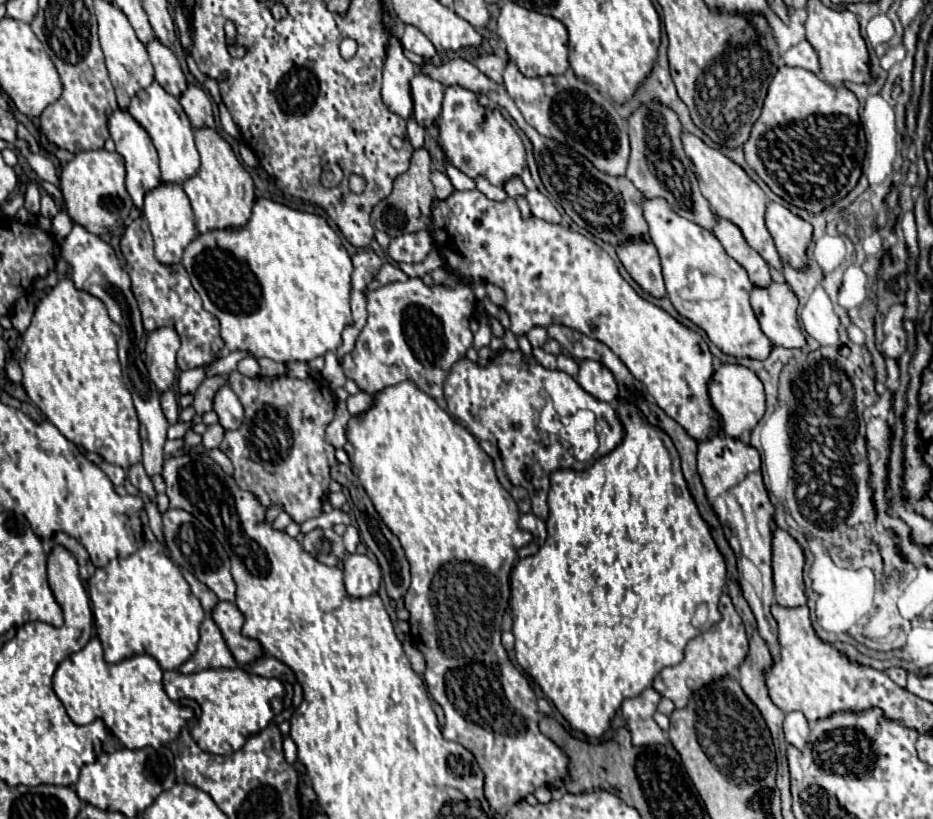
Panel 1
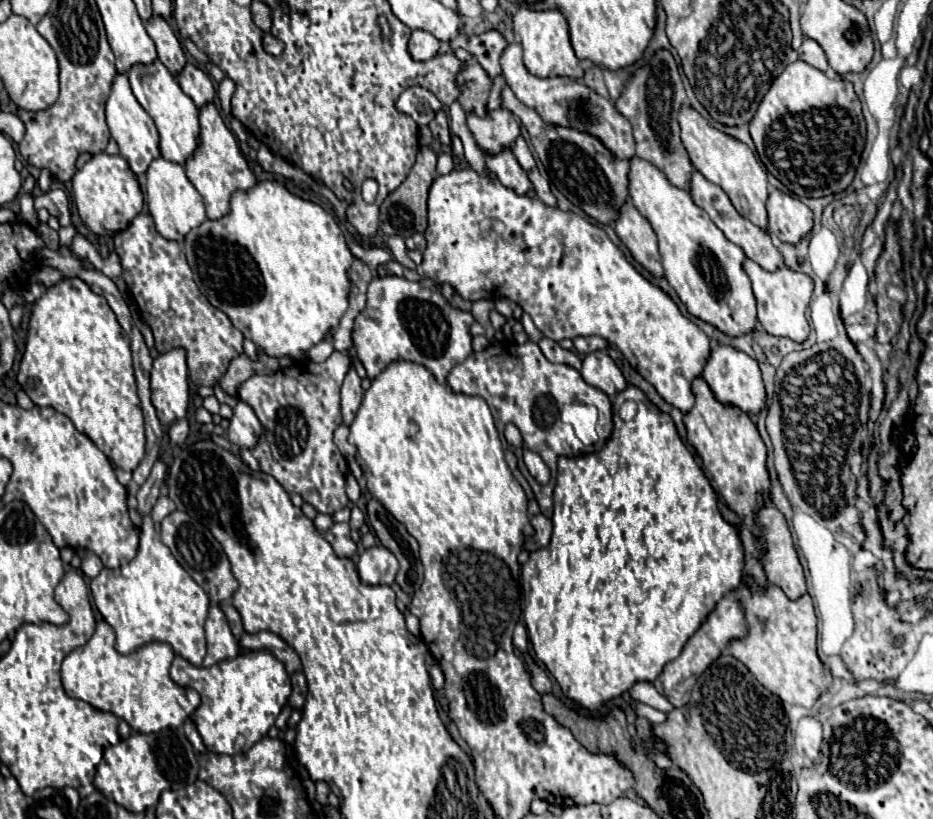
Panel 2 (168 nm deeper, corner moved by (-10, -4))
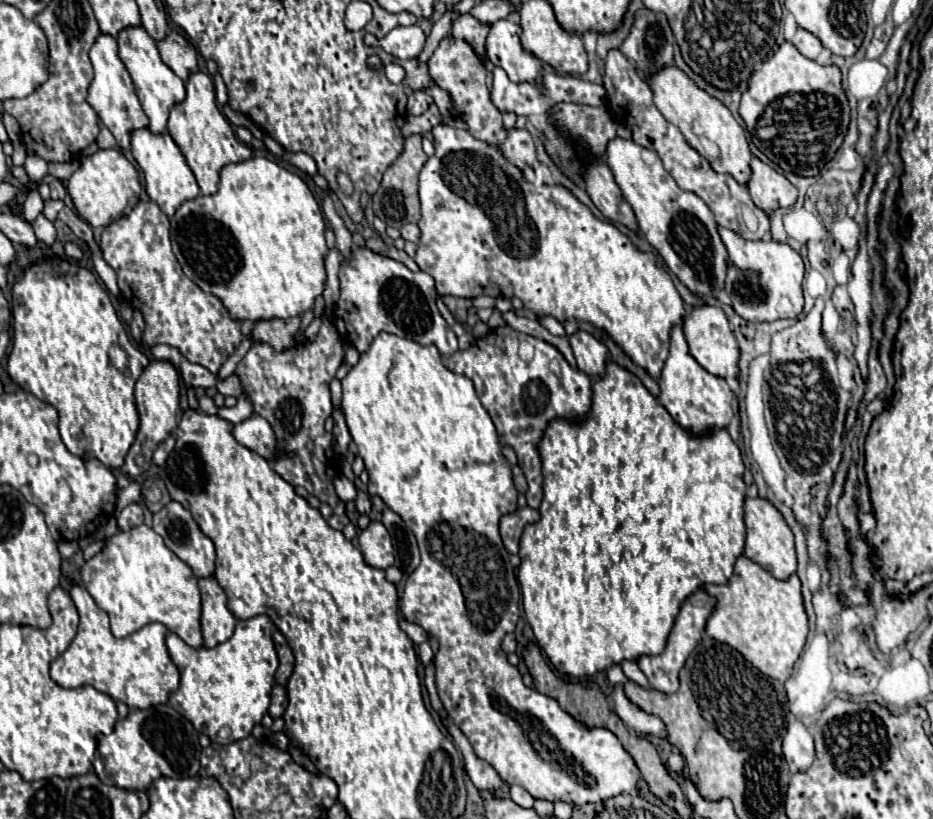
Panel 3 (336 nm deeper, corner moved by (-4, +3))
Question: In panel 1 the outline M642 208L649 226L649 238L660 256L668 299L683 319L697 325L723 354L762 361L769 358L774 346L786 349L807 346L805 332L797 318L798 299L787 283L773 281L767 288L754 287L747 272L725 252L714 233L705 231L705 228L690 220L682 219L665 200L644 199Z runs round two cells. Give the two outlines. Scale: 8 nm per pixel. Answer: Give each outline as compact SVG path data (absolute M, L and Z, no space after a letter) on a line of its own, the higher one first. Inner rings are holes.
M644 199L643 215L649 226L651 242L653 242L660 256L663 278L668 299L675 310L687 321L697 325L707 338L728 356L736 358L749 358L752 360L766 360L773 351L774 344L763 334L755 312L751 306L750 298L754 285L751 284L747 272L725 252L714 233L705 231L705 228L682 219L675 214L662 199Z
M773 281L767 288L753 287L750 302L761 331L774 346L786 349L807 346L797 318L798 299L787 283Z

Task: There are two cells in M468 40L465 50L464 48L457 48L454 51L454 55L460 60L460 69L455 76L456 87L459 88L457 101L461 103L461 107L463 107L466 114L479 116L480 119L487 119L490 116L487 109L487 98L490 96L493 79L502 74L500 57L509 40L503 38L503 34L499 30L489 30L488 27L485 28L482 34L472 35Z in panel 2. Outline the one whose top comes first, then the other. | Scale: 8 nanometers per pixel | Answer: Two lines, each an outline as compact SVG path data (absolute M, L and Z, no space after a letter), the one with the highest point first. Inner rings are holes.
M487 27L482 34L472 35L468 40L466 50L475 55L487 74L492 79L502 74L500 57L503 49L507 47L508 38L503 38L503 34L499 30L489 30Z
M457 48L454 53L460 60L460 69L455 76L456 87L459 88L457 101L461 103L466 114L487 119L490 116L487 98L490 96L493 79L471 52Z

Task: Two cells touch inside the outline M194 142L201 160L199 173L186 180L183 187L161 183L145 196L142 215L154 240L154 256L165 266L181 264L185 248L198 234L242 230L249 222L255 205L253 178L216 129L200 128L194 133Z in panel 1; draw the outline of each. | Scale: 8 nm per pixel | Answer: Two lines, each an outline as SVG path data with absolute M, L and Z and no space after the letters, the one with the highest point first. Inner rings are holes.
M200 128L194 133L194 142L201 166L199 173L193 179L186 180L182 188L191 203L196 232L205 235L220 230L242 230L249 222L255 205L253 178L216 129Z
M161 183L145 196L142 215L148 222L154 240L155 258L165 266L181 264L185 248L198 236L191 203L183 188L177 184Z

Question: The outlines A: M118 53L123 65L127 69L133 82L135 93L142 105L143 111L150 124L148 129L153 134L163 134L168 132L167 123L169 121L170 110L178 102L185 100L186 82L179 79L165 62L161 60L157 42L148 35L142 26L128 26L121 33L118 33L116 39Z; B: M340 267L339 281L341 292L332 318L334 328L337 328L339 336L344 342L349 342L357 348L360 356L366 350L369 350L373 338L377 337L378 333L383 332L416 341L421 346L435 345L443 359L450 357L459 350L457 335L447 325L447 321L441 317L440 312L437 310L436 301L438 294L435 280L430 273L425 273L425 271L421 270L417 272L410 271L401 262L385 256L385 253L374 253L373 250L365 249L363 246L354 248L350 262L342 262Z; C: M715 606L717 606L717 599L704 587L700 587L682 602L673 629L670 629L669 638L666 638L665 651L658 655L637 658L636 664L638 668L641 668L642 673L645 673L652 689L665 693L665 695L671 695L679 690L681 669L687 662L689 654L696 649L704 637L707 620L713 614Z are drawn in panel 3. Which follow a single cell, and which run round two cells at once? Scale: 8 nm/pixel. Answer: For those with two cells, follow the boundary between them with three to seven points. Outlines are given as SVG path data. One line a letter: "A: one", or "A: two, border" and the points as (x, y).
A: one
B: one
C: one

